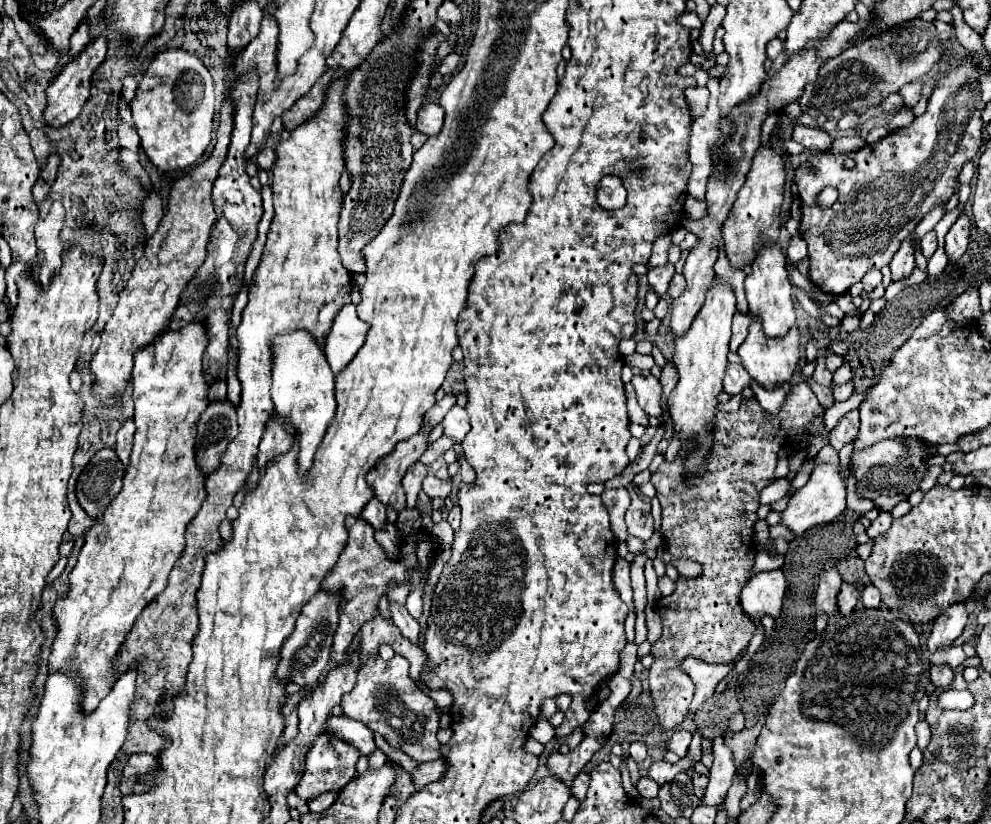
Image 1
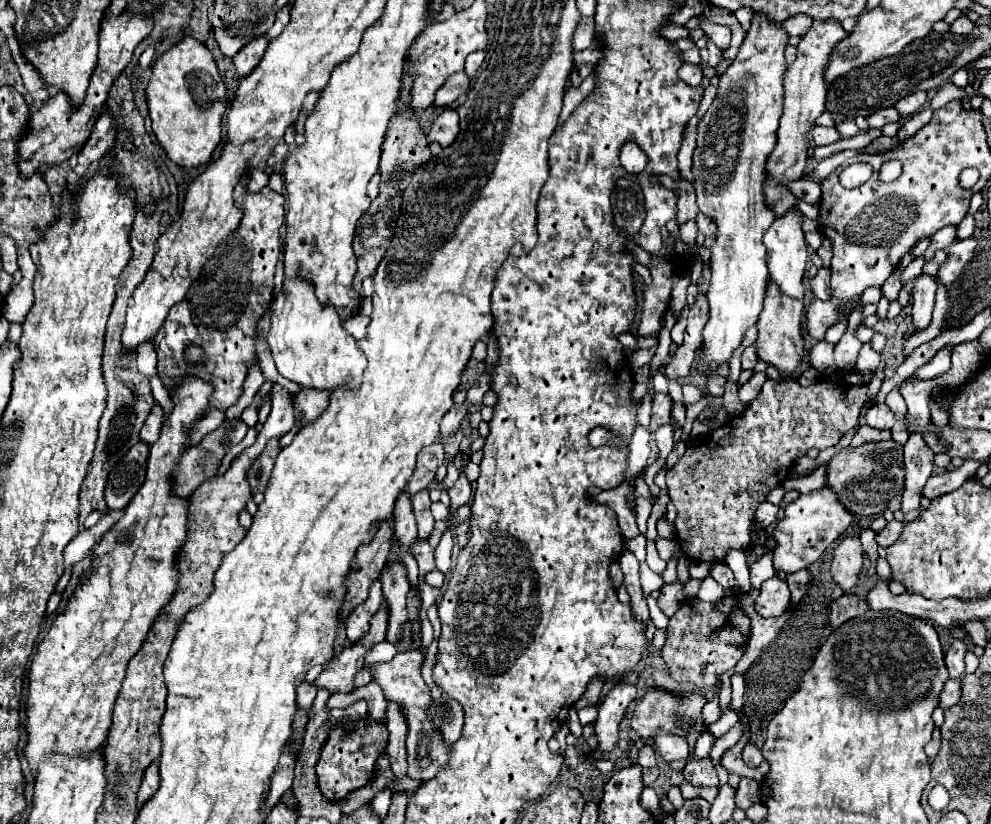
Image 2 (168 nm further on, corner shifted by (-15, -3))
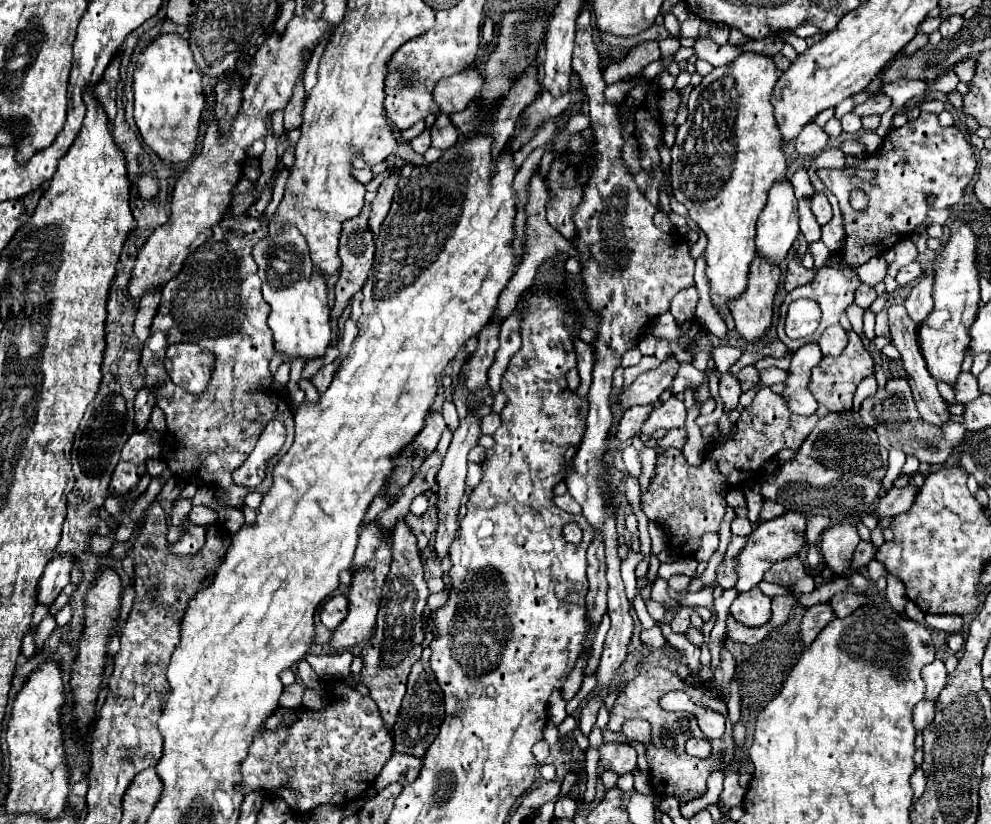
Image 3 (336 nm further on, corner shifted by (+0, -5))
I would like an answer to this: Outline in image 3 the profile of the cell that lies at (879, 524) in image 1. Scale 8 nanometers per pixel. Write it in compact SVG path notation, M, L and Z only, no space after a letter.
M860 541L856 551L854 551L854 557L852 557L852 567L854 569L862 569L870 559L874 559L874 545L872 543L866 543L866 541Z

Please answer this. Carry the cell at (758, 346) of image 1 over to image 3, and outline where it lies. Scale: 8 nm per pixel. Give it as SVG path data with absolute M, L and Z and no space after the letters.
M756 257L750 263L750 273L748 273L748 287L746 291L730 301L730 311L736 323L736 331L752 345L760 343L766 335L766 329L772 325L772 303L774 295L778 289L778 279L780 279L780 267L778 265L768 265L764 257Z

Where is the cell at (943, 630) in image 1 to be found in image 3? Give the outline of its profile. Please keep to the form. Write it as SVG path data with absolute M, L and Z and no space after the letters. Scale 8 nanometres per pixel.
M936 659L930 665L926 665L922 669L922 677L924 677L924 683L926 683L924 699L934 701L940 695L940 691L944 689L944 685L946 685L946 667L944 667L944 661Z

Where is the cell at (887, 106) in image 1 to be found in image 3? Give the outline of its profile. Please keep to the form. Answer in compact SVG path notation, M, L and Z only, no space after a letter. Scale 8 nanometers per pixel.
M848 113L848 115L842 117L842 131L844 131L844 133L848 133L848 135L856 135L860 129L862 129L862 121L860 121L858 115Z

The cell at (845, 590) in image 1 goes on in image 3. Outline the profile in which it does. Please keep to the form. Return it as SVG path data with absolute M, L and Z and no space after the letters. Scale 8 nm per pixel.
M820 603L820 605L814 605L810 609L806 609L804 617L802 617L802 623L800 623L800 631L798 631L798 637L804 645L810 645L816 635L834 619L834 611L828 603Z

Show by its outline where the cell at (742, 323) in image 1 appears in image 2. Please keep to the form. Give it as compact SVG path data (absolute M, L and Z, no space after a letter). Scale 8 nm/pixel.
M755 343L753 345L749 345L745 351L743 351L743 369L753 369L755 367L755 363L757 363L757 347L755 347Z

